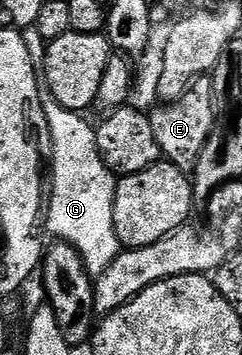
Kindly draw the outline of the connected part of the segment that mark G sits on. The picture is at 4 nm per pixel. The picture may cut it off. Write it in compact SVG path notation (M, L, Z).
M48 87L42 88L41 99L45 106L45 118L51 135L51 192L47 197L47 229L54 233L57 241L65 241L83 259L85 269L90 275L101 273L115 261L123 251L119 238L115 235L115 219L113 218L113 204L118 178L105 166L105 161L99 155L97 146L97 130L94 122L85 118L84 112L75 109L64 109L53 98Z

